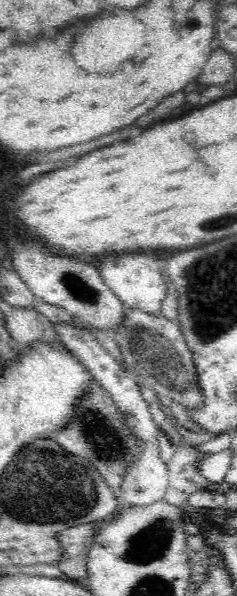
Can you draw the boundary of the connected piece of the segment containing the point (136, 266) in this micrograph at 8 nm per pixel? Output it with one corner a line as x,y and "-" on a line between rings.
125,254
119,258
111,256
99,264
99,270
101,270
101,276
103,276
107,286
121,299
126,310
138,308
153,316
161,313
161,306
163,306
163,300
167,296
168,288
155,258
151,258
147,254
133,254
133,256

